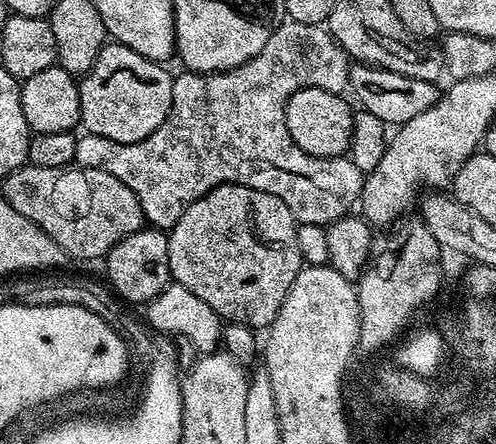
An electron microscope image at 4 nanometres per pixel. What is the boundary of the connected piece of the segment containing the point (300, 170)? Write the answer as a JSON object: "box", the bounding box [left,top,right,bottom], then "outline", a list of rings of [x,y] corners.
{"box":[74,19,364,229],"outline":[[[295,19],[283,21],[272,33],[272,37],[268,37],[268,45],[264,45],[264,49],[260,49],[260,53],[256,53],[256,57],[244,61],[242,65],[232,68],[231,71],[199,73],[183,70],[181,72],[182,75],[180,73],[175,74],[174,84],[172,85],[172,109],[168,113],[164,125],[160,125],[160,129],[156,129],[156,133],[144,137],[144,141],[136,141],[135,143],[108,141],[108,137],[88,135],[85,133],[79,134],[76,138],[76,157],[74,158],[74,163],[79,167],[91,167],[92,169],[100,169],[104,173],[112,173],[112,177],[116,177],[116,181],[124,181],[124,185],[128,185],[128,189],[132,189],[132,193],[136,193],[136,201],[140,201],[140,209],[146,214],[146,223],[149,226],[159,229],[174,227],[176,221],[180,221],[184,209],[188,209],[188,205],[192,205],[192,201],[204,197],[212,189],[216,189],[225,183],[239,183],[245,187],[272,193],[276,197],[280,197],[280,201],[284,201],[284,205],[288,205],[288,209],[294,214],[294,218],[298,223],[311,223],[312,225],[326,227],[337,221],[337,219],[342,218],[342,216],[351,214],[353,207],[350,206],[353,203],[355,206],[359,202],[362,193],[364,173],[360,169],[356,169],[356,165],[349,157],[325,159],[324,157],[312,157],[308,153],[304,153],[304,149],[300,149],[300,145],[296,145],[296,141],[292,141],[292,133],[288,133],[286,106],[292,97],[292,93],[296,93],[300,89],[308,89],[309,87],[324,89],[325,91],[342,95],[350,86],[351,66],[352,60],[350,56],[331,37],[329,30],[325,26],[316,23],[301,23]]]}

